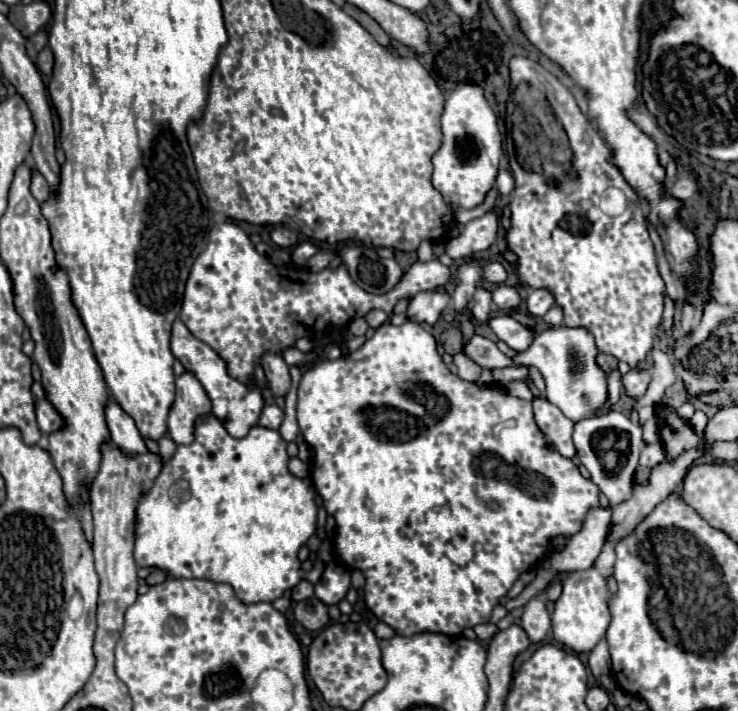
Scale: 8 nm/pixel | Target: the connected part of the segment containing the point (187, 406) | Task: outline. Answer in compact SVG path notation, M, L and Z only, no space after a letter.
M184 371L176 377L176 401L170 407L166 427L174 443L190 443L194 439L194 421L210 413L210 399L200 381Z

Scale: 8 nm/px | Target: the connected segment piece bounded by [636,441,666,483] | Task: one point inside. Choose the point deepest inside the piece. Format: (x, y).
(652, 453)

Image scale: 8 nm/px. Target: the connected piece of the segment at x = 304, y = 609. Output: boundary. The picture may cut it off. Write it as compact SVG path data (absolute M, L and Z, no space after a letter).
M310 597L306 601L296 603L294 607L294 615L296 619L308 629L308 631L320 631L328 625L330 617L328 617L328 607L318 601L318 597Z

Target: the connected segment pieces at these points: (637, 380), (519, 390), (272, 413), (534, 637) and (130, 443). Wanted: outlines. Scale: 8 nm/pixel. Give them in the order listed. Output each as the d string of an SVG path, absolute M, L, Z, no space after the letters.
M646 361L640 369L632 369L630 373L626 373L624 377L622 377L622 383L624 383L624 387L626 387L626 393L630 395L630 397L642 397L644 393L646 393L646 387L648 387L648 383L650 383L650 373L648 373L648 369L650 369L650 361Z
M512 381L508 387L506 387L506 393L512 395L512 397L520 397L520 399L526 399L526 401L532 401L532 393L528 389L528 385L524 381Z
M272 403L272 405L264 405L262 409L262 415L260 415L260 425L262 427L270 427L270 429L278 429L282 425L282 419L284 419L284 411Z
M530 599L524 605L524 613L522 613L522 629L528 633L532 643L538 643L546 637L548 629L550 629L550 613L544 605L544 601L540 599Z
M112 397L104 407L104 415L106 415L106 425L110 429L112 441L124 453L146 453L148 451L138 427L134 425L134 419Z

